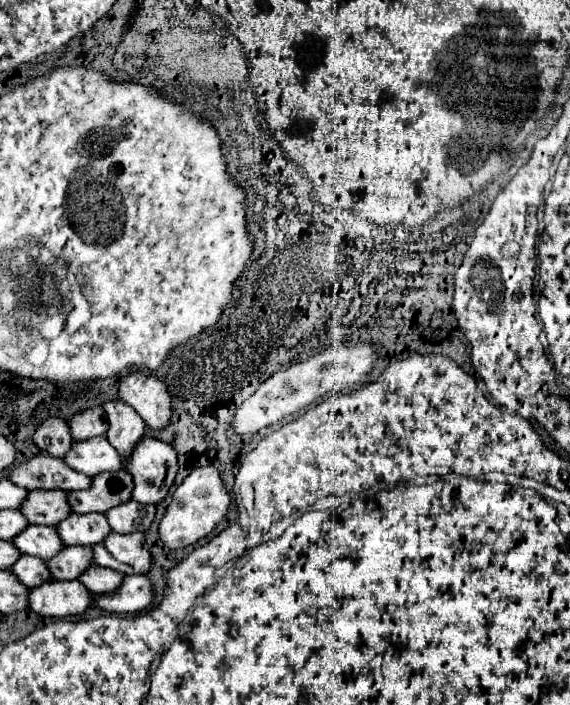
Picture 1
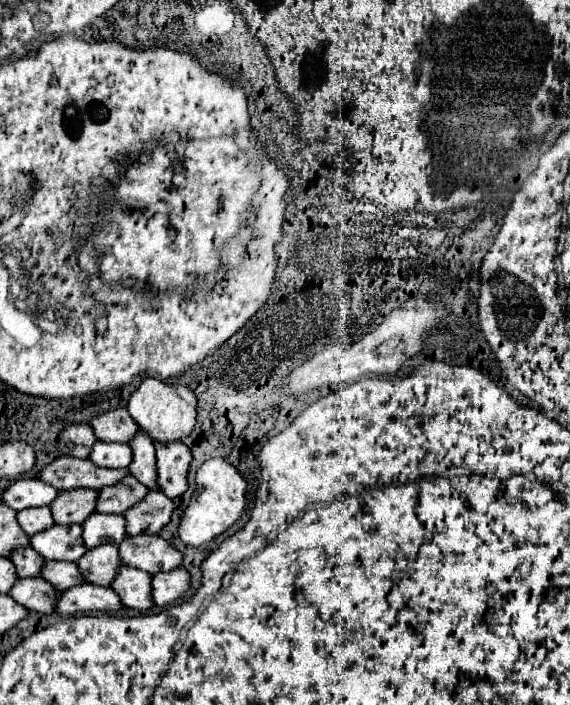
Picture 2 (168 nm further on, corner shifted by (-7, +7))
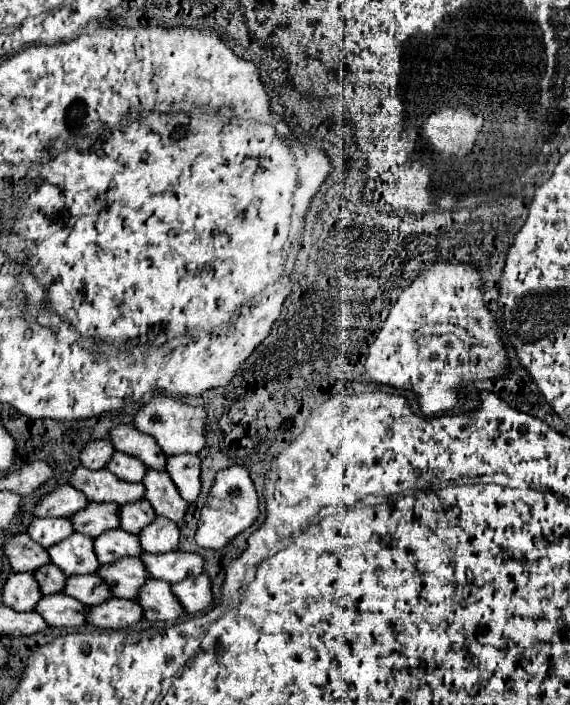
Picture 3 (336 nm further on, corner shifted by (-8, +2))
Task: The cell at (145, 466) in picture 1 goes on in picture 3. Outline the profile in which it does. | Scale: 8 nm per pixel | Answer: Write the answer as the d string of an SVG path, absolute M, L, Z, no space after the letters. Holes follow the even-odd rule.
M178 454L176 458L168 458L168 470L166 470L172 478L172 482L176 484L180 496L186 502L194 502L200 494L200 458L196 454Z

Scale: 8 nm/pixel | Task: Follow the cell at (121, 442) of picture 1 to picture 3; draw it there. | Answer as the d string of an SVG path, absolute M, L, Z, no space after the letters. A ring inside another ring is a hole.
M148 468L148 474L144 474L142 484L146 486L146 500L152 504L156 514L166 516L176 524L184 518L188 502L180 498L168 472Z

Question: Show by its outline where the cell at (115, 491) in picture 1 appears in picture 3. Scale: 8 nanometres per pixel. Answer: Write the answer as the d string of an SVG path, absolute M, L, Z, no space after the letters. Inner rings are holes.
M142 498L140 502L132 502L128 506L120 506L120 528L132 534L138 534L146 524L154 520L156 512L152 510L150 502Z

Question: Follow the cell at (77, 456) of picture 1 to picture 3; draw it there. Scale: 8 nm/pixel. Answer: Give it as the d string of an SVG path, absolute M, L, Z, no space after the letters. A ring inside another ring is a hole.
M120 452L112 454L112 462L108 462L106 468L126 482L140 482L140 478L146 472L146 466L138 458L132 458L130 454L120 454Z

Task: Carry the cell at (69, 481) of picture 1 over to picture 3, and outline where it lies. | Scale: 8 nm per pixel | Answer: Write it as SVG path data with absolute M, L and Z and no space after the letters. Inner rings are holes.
M78 466L68 484L84 492L90 502L114 502L122 506L144 498L144 486L140 482L124 482L106 468L88 470L84 466Z

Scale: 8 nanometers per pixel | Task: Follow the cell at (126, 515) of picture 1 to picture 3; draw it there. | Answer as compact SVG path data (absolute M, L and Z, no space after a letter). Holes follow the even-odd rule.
M156 516L156 522L152 522L152 526L146 526L138 534L142 550L152 552L152 554L176 550L178 536L180 536L178 526L174 522L168 522L168 518L164 516Z

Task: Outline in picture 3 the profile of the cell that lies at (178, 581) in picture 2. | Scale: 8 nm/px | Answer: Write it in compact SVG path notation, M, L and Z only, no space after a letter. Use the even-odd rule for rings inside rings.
M200 574L200 578L186 578L184 582L172 584L172 594L178 598L182 604L184 612L196 614L200 610L206 610L212 602L212 592L210 592L210 580L206 574Z

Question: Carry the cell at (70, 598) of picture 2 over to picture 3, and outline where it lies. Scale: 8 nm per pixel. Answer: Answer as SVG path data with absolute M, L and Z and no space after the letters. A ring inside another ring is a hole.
M108 598L104 606L92 606L88 608L88 624L96 628L126 628L136 624L142 618L142 608L134 600L122 600L122 598Z

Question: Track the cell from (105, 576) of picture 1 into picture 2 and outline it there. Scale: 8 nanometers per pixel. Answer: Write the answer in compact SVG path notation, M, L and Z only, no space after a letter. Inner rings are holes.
M123 565L123 569L119 569L119 577L115 577L115 585L111 587L121 597L125 607L143 611L155 605L151 575L143 573L141 569Z

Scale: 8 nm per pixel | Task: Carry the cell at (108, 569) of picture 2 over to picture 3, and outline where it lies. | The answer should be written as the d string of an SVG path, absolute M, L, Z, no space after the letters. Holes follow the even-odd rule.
M120 558L120 562L112 562L112 566L100 566L96 570L108 586L112 586L112 594L116 598L134 600L140 586L146 582L148 572L140 558Z

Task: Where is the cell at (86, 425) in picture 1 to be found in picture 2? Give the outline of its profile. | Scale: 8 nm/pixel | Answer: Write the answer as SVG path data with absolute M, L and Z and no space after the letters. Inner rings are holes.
M123 407L95 417L95 421L91 421L91 427L95 429L99 441L119 441L119 443L129 443L139 431L139 425L135 425L131 415Z

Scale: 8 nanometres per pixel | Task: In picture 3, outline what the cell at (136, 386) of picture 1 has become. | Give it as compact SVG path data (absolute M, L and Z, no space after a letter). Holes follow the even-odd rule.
M156 394L152 396L150 402L146 402L138 414L134 416L134 426L144 432L150 434L158 446L164 450L166 456L172 454L184 454L184 452L192 452L198 454L204 448L204 428L200 426L192 426L192 420L198 420L204 424L206 420L206 410L202 406L192 406L186 404L182 400L176 400L172 396L164 396L164 394Z

